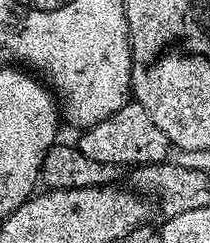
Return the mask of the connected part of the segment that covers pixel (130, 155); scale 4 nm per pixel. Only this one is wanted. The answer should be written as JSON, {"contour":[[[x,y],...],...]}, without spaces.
{"contour":[[[130,100],[119,112],[107,116],[107,120],[99,120],[99,124],[84,127],[80,131],[81,139],[76,139],[76,146],[83,156],[91,160],[99,160],[103,164],[115,164],[126,168],[150,166],[156,162],[162,163],[170,157],[171,147],[167,136],[155,120],[147,113],[147,108],[136,100]]]}

